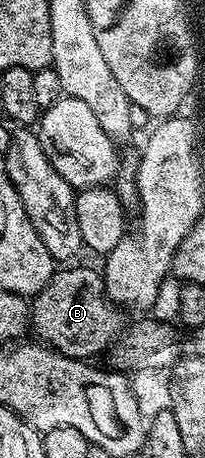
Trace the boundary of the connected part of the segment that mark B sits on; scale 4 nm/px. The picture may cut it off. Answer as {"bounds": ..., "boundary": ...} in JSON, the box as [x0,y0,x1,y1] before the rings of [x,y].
{"bounds":[30,266,123,361],"boundary":[[[62,266],[33,297],[30,306],[30,328],[41,343],[55,348],[73,360],[89,361],[118,339],[123,331],[123,309],[106,294],[106,282],[101,271],[94,268]]]}

